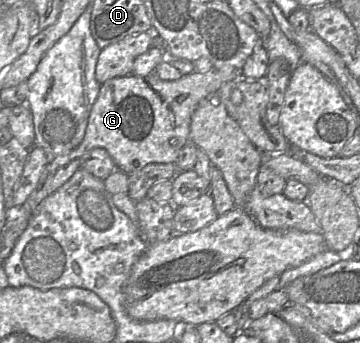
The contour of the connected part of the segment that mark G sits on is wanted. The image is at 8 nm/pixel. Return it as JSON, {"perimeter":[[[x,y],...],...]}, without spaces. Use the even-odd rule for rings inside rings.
{"perimeter":[[[214,69],[200,73],[193,71],[174,81],[154,76],[127,75],[107,80],[92,107],[85,136],[77,148],[49,162],[37,188],[20,209],[35,213],[39,204],[62,187],[82,166],[85,156],[94,148],[104,148],[117,169],[132,174],[150,163],[176,163],[182,147],[190,141],[190,123],[193,112],[204,98],[216,94],[225,82],[241,77],[240,70]]]}

